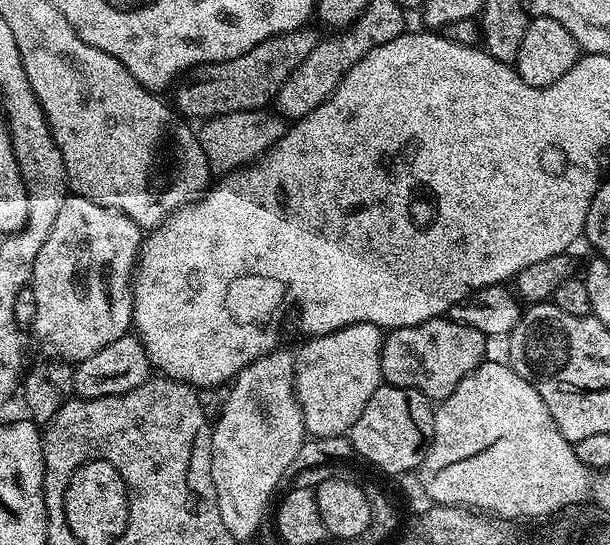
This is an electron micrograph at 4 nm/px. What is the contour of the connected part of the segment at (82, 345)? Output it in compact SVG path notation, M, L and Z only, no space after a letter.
M68 194L65 202L61 202L61 211L53 221L53 230L49 230L49 238L45 238L41 251L37 253L37 262L33 262L29 285L33 290L33 298L37 301L37 314L33 318L30 331L35 332L41 343L48 344L58 359L78 362L93 358L97 350L105 350L109 342L117 342L117 338L132 331L131 285L144 239L144 229L133 222L133 218L117 210L74 194Z

